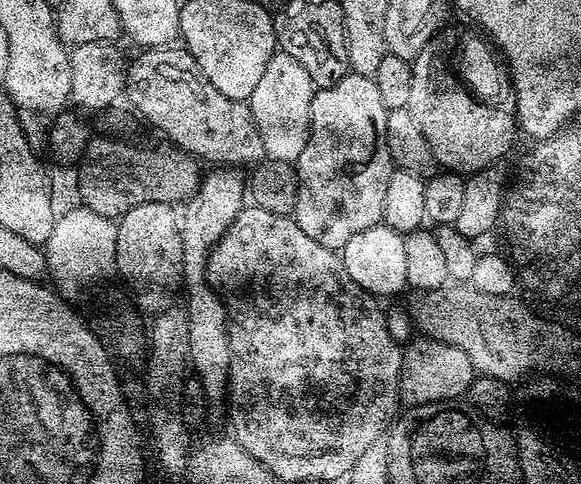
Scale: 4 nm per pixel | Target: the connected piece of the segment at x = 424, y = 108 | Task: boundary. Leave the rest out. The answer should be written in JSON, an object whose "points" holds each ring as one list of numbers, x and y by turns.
{"points":[[444,28,437,33,435,38,428,41,418,52,418,56,411,59,414,80,410,91,410,104,407,110,410,116,414,116,414,121,418,123,418,128,422,128,422,136,426,136,426,141,430,143,430,152,434,152,437,167,445,171,467,176,477,174,488,166,497,165,508,154,508,149,512,146,512,141,518,135,518,123,511,113,502,110,499,105,489,104,481,101,480,98,470,93,468,86,455,73,448,71,448,50,447,46,455,47,458,37,449,28]]}

